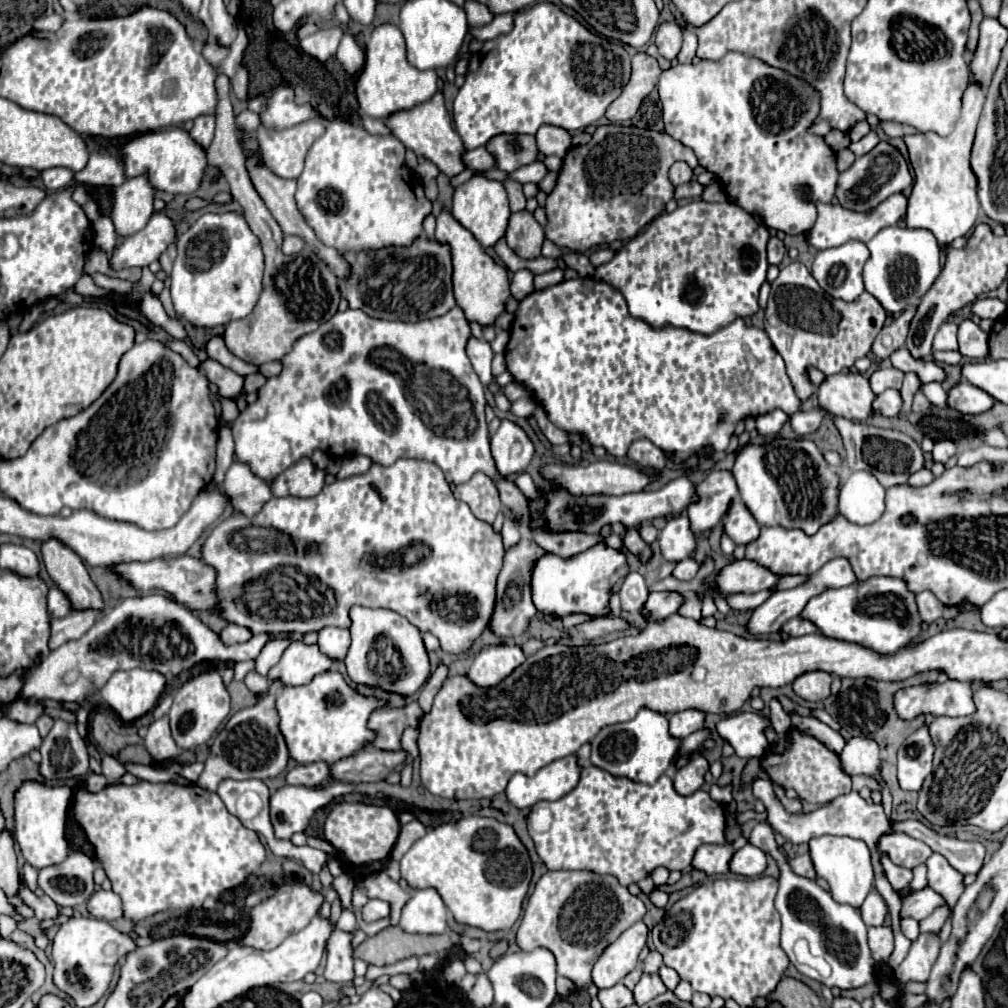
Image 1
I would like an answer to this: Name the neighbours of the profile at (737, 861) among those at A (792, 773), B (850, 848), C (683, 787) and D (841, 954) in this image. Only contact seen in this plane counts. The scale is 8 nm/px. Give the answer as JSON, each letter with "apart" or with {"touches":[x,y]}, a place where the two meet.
{"A":"apart","B":"apart","C":"apart","D":{"touches":[758,846]}}

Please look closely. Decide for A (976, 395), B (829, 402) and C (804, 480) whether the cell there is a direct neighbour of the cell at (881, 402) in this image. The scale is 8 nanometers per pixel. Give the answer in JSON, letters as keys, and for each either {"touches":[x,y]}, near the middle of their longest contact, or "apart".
{"A":"apart","B":{"touches":[871,403]},"C":"apart"}

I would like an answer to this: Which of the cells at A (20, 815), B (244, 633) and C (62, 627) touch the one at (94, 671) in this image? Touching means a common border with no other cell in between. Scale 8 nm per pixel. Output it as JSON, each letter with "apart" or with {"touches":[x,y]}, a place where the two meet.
{"A":"apart","B":{"touches":[235,643]},"C":{"touches":[81,635]}}

